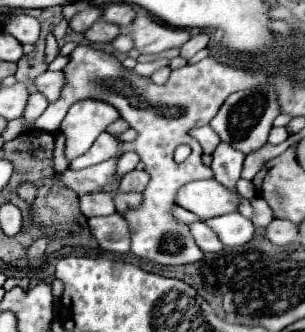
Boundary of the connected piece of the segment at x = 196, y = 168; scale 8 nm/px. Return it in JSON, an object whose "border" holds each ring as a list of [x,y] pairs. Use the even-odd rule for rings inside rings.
{"border":[[[76,46],[70,54],[70,60],[64,68],[66,84],[62,88],[62,94],[56,102],[52,102],[44,114],[36,120],[36,126],[48,126],[56,122],[56,114],[64,114],[64,108],[72,106],[72,98],[94,98],[102,100],[110,106],[114,106],[122,118],[138,132],[138,138],[134,142],[116,142],[110,134],[100,134],[98,140],[92,144],[92,148],[74,159],[69,168],[80,170],[90,165],[119,157],[124,152],[136,152],[140,160],[148,170],[150,182],[146,190],[142,192],[142,204],[138,208],[126,210],[122,216],[130,226],[130,240],[132,240],[132,254],[158,262],[158,264],[190,264],[204,258],[204,252],[198,250],[198,246],[192,242],[192,236],[188,234],[188,226],[174,220],[170,214],[170,208],[174,206],[176,190],[192,180],[200,178],[212,178],[212,170],[202,164],[200,160],[200,144],[190,138],[188,130],[196,126],[206,126],[224,100],[238,90],[252,88],[252,84],[262,84],[268,80],[266,76],[252,76],[250,72],[236,70],[230,66],[224,66],[216,62],[212,56],[204,58],[198,64],[186,64],[184,68],[172,70],[170,80],[164,86],[158,86],[150,82],[150,78],[138,76],[134,70],[126,70],[116,56],[110,56],[102,50],[94,50],[90,46]],[[180,144],[188,144],[192,148],[192,154],[186,158],[186,162],[176,164],[174,162],[174,150]]]}

